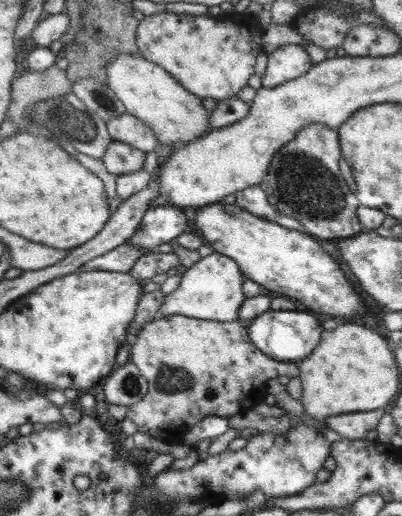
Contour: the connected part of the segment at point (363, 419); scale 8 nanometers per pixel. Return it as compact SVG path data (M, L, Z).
M382 409L368 412L348 412L327 416L324 421L328 428L343 438L356 440L364 438L370 430L375 430L384 413Z

